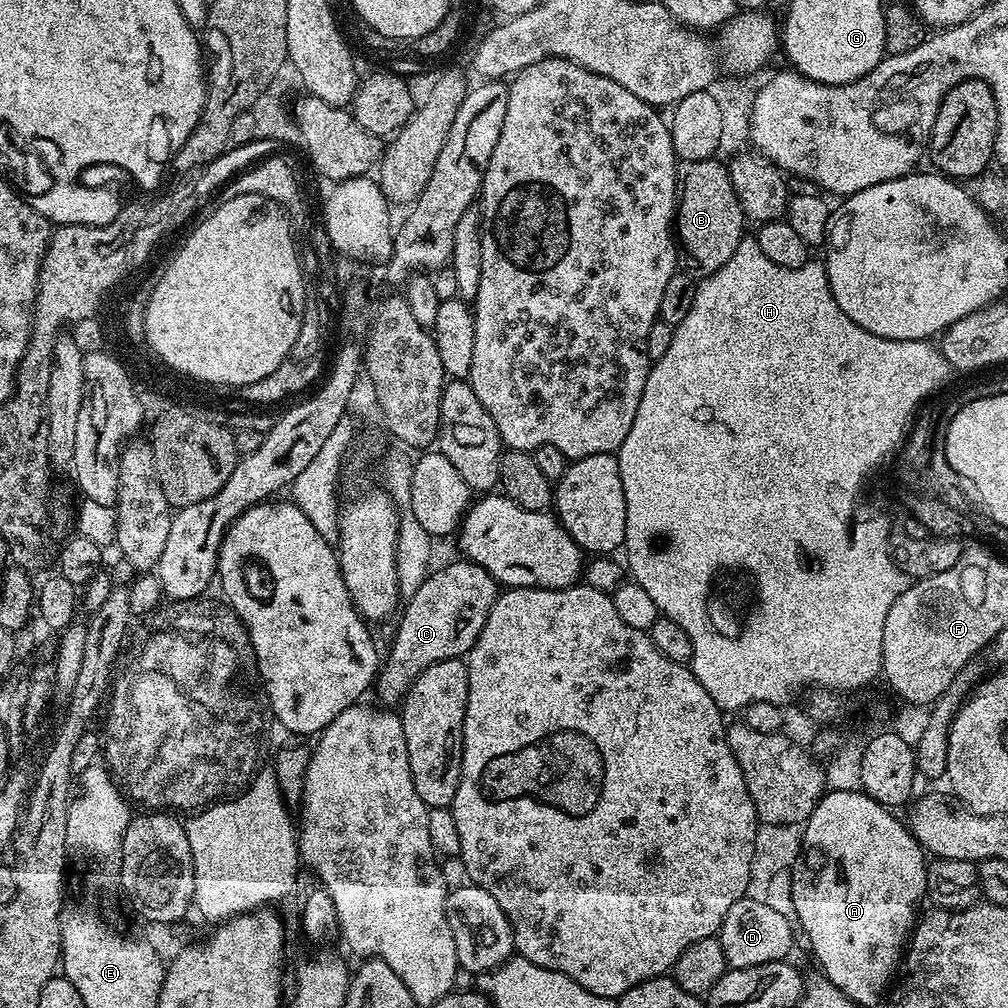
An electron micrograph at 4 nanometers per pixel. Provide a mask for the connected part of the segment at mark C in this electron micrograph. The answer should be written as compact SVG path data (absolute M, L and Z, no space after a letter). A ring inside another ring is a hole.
M456 558L453 564L444 564L440 569L429 571L428 577L414 590L414 594L407 597L402 611L399 613L400 620L395 621L396 633L394 642L386 653L386 659L379 665L379 675L375 679L374 693L384 706L396 706L403 701L408 693L408 688L426 670L426 666L434 666L434 662L443 660L458 660L467 657L468 651L474 646L482 626L486 626L486 618L494 606L498 595L496 579L482 566L478 566L467 558Z

